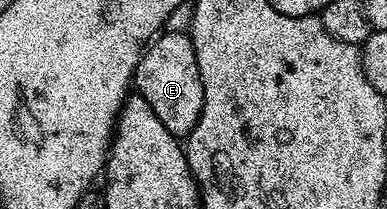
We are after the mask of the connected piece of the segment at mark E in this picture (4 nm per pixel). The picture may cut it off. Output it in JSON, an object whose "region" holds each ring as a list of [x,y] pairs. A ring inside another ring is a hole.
{"region":[[[171,31],[152,39],[142,53],[137,71],[133,73],[133,86],[136,93],[151,104],[155,116],[159,116],[159,124],[163,124],[167,132],[174,134],[178,140],[188,136],[203,108],[201,77],[197,71],[195,48],[188,33]]]}

